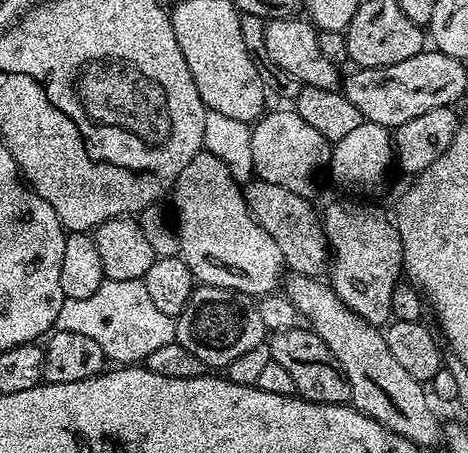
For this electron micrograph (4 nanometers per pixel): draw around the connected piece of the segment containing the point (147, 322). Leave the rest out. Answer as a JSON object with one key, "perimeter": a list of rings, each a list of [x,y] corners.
{"perimeter":[[[105,279],[92,298],[63,299],[54,328],[60,332],[88,334],[88,338],[104,350],[107,361],[118,366],[134,366],[156,354],[160,346],[175,343],[174,321],[175,317],[164,314],[164,310],[152,302],[145,279]]]}

